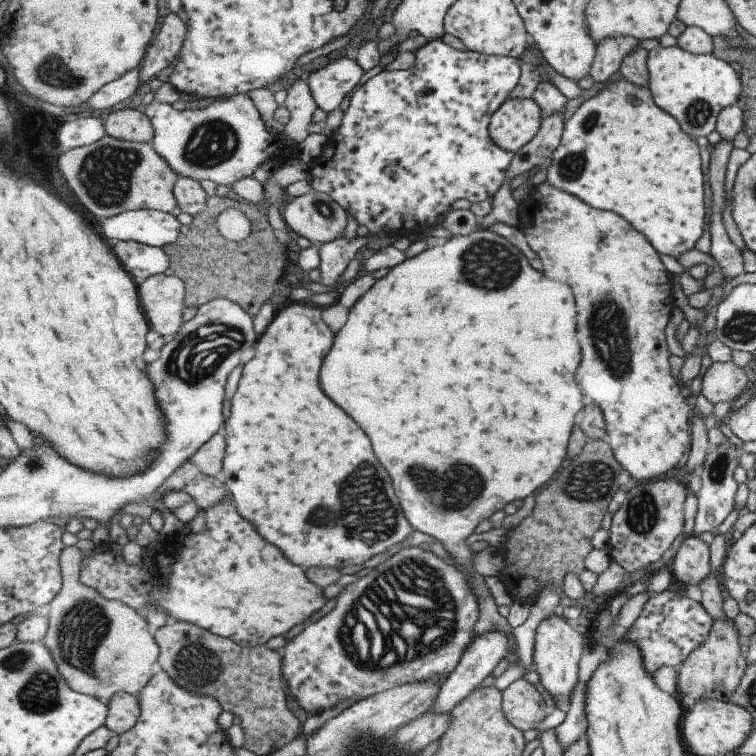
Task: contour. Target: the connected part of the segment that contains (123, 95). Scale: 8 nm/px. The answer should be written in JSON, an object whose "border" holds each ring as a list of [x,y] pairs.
{"border":[[[140,68],[130,71],[122,78],[103,86],[93,97],[88,101],[89,107],[92,109],[114,110],[122,107],[125,101],[131,96],[137,95],[140,90]]]}

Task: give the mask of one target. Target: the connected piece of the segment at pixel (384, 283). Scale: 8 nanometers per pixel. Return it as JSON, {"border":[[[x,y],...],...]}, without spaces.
{"border":[[[478,228],[469,235],[455,235],[454,238],[449,239],[443,246],[429,248],[424,252],[418,254],[413,258],[406,259],[402,264],[395,266],[388,274],[377,280],[377,283],[363,296],[353,309],[349,310],[348,321],[336,334],[334,346],[329,352],[329,358],[325,358],[324,366],[321,368],[321,388],[325,390],[325,394],[337,402],[347,414],[351,414],[351,418],[355,418],[355,422],[373,438],[373,448],[377,450],[377,458],[381,458],[381,464],[389,470],[395,486],[397,486],[397,494],[401,498],[401,505],[405,508],[406,518],[412,524],[415,531],[426,533],[427,535],[435,538],[444,546],[459,553],[465,550],[465,540],[473,534],[473,528],[477,528],[483,520],[491,518],[498,510],[503,510],[509,502],[519,500],[519,498],[527,498],[529,494],[536,494],[542,488],[546,487],[551,480],[555,477],[555,472],[559,468],[559,464],[565,458],[565,446],[567,438],[572,434],[573,418],[577,414],[577,410],[581,410],[581,392],[577,390],[575,382],[573,382],[573,372],[579,364],[579,344],[575,340],[575,308],[573,308],[573,296],[571,290],[565,284],[559,284],[558,281],[548,278],[547,275],[537,271],[531,266],[530,261],[521,252],[519,247],[515,247],[507,238],[504,238],[498,233],[491,232],[491,230]]]}

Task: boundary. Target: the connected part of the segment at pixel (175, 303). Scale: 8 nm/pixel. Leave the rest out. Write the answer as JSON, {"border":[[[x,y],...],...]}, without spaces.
{"border":[[[167,274],[154,275],[140,285],[140,292],[142,308],[146,318],[149,318],[150,328],[155,332],[155,336],[176,336],[183,326],[183,308],[187,305],[183,280]]]}

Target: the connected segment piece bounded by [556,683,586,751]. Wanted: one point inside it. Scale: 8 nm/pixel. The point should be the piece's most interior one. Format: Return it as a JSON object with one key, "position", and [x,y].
{"position":[573,727]}

